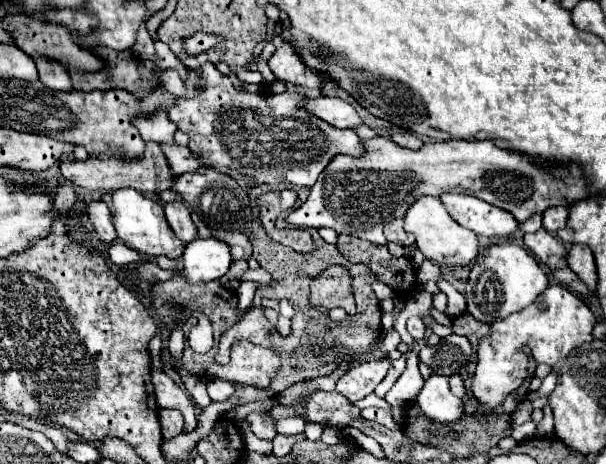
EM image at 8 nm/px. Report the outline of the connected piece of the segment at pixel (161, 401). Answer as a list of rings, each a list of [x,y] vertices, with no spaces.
[[[152,370],[152,384],[158,406],[180,410],[184,416],[184,432],[192,432],[196,428],[196,410],[188,394],[170,376],[166,376],[160,370]]]

